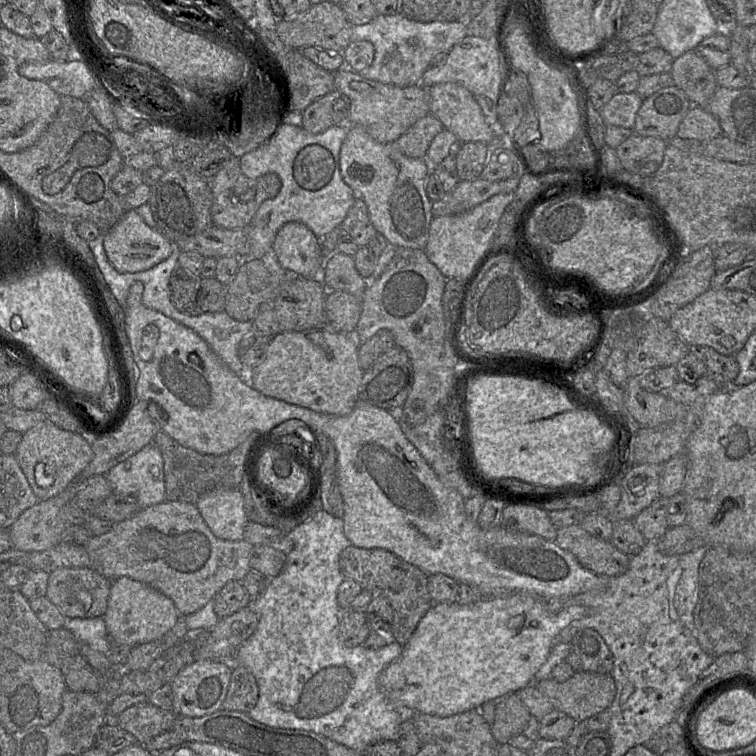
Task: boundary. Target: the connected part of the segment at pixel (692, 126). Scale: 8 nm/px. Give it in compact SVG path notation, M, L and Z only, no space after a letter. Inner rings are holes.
M692 105L677 131L677 138L708 141L722 135L719 121L706 109Z

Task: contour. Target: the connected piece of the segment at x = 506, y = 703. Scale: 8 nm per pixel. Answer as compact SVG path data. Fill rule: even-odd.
M511 693L496 705L492 735L500 746L507 744L513 737L526 731L531 717L518 693Z

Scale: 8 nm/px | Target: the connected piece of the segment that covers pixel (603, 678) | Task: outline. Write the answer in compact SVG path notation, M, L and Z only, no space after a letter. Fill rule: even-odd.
M579 671L565 682L557 682L552 678L535 681L537 689L548 697L555 709L571 716L576 722L584 722L588 718L608 710L616 696L616 684L611 674Z

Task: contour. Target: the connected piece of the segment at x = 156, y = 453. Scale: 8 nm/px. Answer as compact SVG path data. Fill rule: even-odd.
M153 442L106 474L113 491L136 499L141 508L166 501L163 456Z

